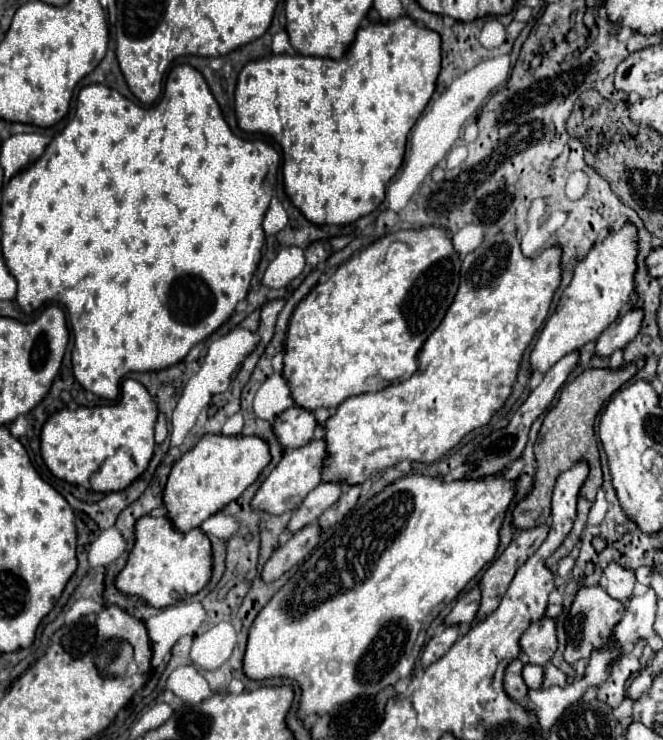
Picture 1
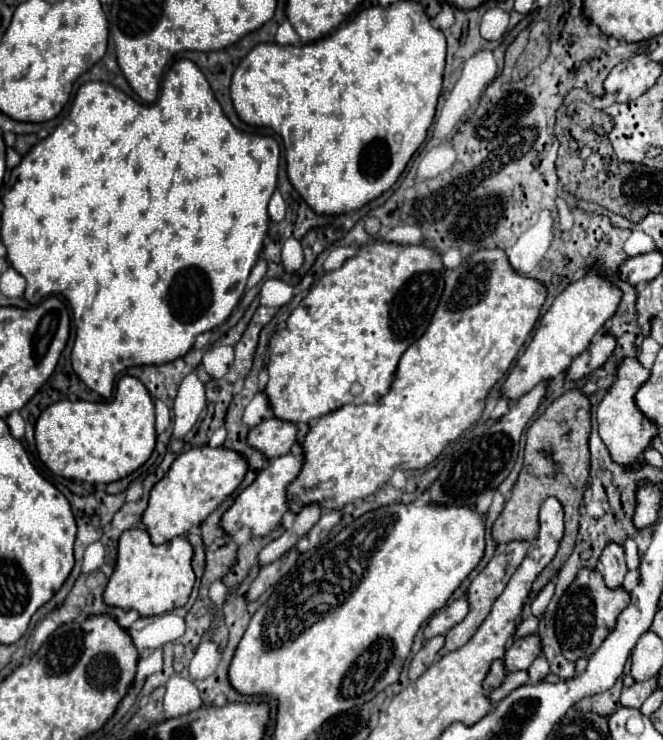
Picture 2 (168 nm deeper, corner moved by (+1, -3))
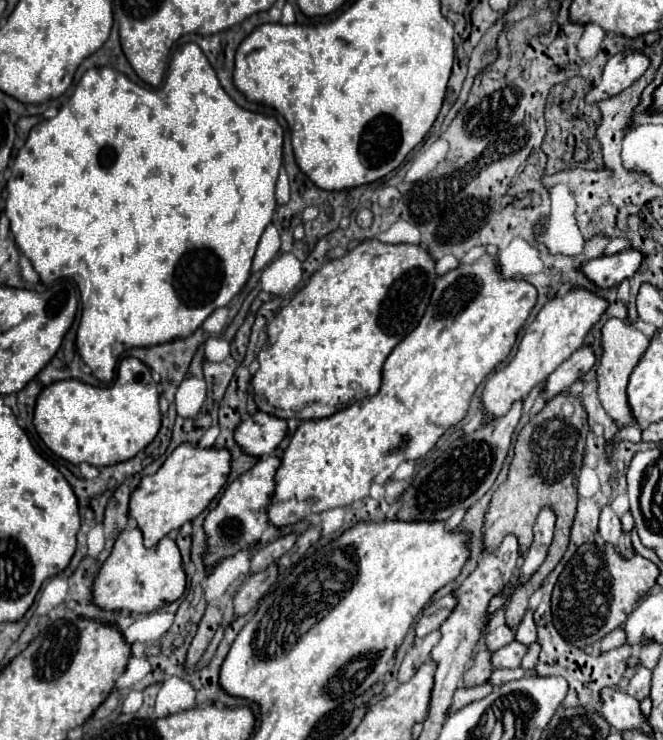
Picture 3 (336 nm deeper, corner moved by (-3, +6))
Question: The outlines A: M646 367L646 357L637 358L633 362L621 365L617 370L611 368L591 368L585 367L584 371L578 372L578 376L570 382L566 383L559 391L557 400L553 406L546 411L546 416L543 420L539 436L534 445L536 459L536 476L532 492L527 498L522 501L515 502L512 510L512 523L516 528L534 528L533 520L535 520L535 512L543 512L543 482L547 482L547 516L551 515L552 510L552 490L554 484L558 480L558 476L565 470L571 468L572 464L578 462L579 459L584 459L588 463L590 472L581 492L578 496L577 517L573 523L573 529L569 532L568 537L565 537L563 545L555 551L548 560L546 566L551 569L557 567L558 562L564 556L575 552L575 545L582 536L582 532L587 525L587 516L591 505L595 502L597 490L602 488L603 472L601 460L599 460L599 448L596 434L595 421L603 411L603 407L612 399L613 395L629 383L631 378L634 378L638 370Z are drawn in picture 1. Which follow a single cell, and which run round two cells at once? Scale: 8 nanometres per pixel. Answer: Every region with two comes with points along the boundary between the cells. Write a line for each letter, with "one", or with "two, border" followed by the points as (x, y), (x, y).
A: one

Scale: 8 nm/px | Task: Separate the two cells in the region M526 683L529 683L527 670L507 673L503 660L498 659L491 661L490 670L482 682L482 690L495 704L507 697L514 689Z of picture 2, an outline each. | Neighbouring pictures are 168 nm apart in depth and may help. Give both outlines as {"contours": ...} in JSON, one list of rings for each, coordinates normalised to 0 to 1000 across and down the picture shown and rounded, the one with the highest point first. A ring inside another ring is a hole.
{"contours":[[[[751,891],[741,893],[739,905],[736,911],[730,916],[730,922],[727,922],[727,932],[736,941],[741,932],[751,928],[759,916],[763,915],[765,907],[762,905],[762,899],[759,897],[759,892]]],[[[786,905],[786,908],[765,909],[763,915],[759,916],[757,923],[741,932],[736,938],[739,947],[747,951],[756,947],[757,943],[765,942],[768,936],[772,936],[775,931],[798,923],[798,914],[795,905]]]]}

